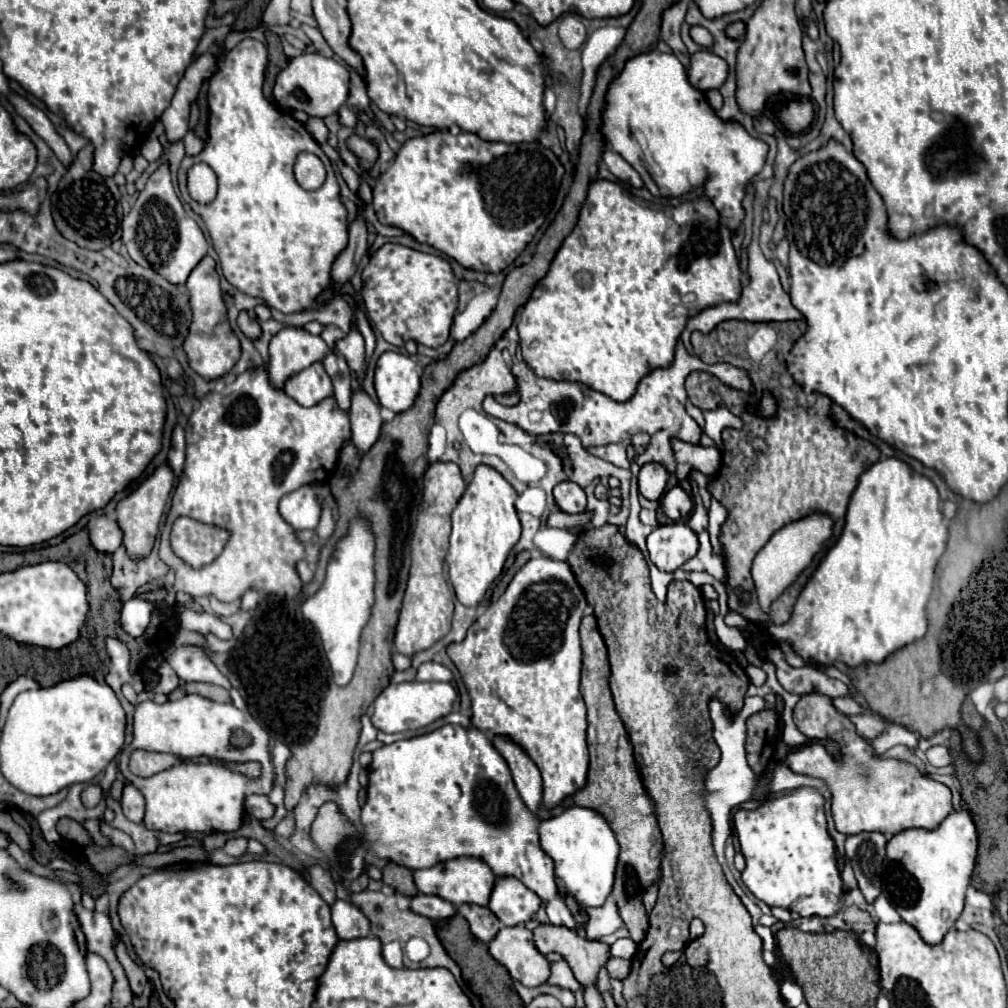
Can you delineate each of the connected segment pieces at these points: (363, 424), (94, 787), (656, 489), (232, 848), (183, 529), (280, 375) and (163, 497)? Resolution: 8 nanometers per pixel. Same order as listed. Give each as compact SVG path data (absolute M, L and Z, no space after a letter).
M360 388L352 394L352 406L350 406L350 424L352 424L352 442L360 452L368 452L372 444L380 436L382 428L382 416L376 402Z
M90 784L84 792L82 792L82 804L86 808L94 808L98 802L102 800L102 788L98 784Z
M644 464L638 474L638 490L646 500L660 500L668 484L668 472L660 464Z
M230 838L226 844L224 844L224 852L230 854L230 856L236 856L240 858L244 852L246 852L246 838Z
M178 518L172 528L172 548L174 554L180 556L194 568L202 568L210 564L218 556L228 541L229 532L214 524L202 524L192 518Z
M282 328L270 342L270 382L276 388L282 388L288 376L314 362L322 362L328 352L330 348L320 336L314 336L304 328Z
M164 462L146 480L142 480L136 490L132 490L126 498L122 498L118 502L118 506L116 506L116 520L118 520L118 524L120 524L122 532L124 532L126 552L134 560L144 558L144 556L150 554L150 550L152 550L152 546L156 542L158 524L160 524L162 514L164 514L164 506L168 502L172 486L174 486L174 472L168 466L168 462Z

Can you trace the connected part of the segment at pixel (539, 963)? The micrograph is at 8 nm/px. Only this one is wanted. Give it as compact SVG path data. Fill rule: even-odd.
M522 924L514 928L502 928L488 944L488 950L494 960L524 986L540 986L550 976L548 960L534 948L532 932Z

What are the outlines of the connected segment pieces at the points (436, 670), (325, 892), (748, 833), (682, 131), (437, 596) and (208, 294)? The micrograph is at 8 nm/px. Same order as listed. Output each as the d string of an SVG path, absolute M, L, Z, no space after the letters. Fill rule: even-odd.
M424 662L418 666L416 670L416 680L418 682L428 682L428 680L440 680L440 682L450 682L452 680L452 672L436 662Z
M318 864L306 868L306 872L310 874L310 884L316 888L316 892L318 892L328 904L334 904L334 902L336 902L336 886L334 886L334 880L332 880L330 872L324 870L324 868L318 866Z
M796 788L756 810L738 810L734 828L746 858L742 882L758 900L770 908L786 908L800 916L828 918L838 912L842 878L836 846L826 830L824 796L816 788Z
M652 50L648 54L630 58L622 74L608 86L606 102L608 106L602 114L602 134L608 146L640 174L646 188L654 196L682 196L698 186L704 186L712 176L712 204L720 212L720 224L724 224L734 234L746 216L742 206L746 184L764 168L768 144L750 136L740 122L720 120L718 114L710 108L706 94L690 84L686 68L674 54Z
M432 462L424 474L424 498L418 508L418 522L412 536L412 568L404 594L404 604L400 612L400 622L396 626L394 646L400 654L414 656L436 644L450 632L454 598L444 580L442 566L448 552L450 538L450 514L458 500L462 498L466 484L460 474L460 466L454 462Z
M210 256L202 258L200 264L192 270L192 274L188 276L186 288L190 294L190 308L192 308L192 324L188 328L188 336L184 338L184 352L186 352L188 364L196 374L200 374L206 380L220 378L228 374L238 362L240 340L230 328L228 310L220 290L220 278L216 272L216 262Z

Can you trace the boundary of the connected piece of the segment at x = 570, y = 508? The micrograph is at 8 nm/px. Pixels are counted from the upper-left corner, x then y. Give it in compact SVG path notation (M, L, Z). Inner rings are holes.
M560 482L554 486L554 498L558 502L558 508L568 514L580 514L586 506L586 494L584 490L574 482Z

